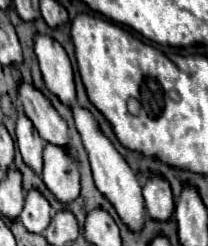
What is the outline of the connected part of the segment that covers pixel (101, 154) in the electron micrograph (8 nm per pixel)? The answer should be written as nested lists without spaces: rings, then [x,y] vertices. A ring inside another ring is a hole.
[[[74,106],[72,108],[74,114],[74,122],[76,128],[82,136],[84,148],[88,152],[90,158],[90,166],[92,166],[92,174],[94,174],[94,182],[98,186],[98,190],[114,204],[120,220],[130,228],[130,230],[140,230],[144,224],[144,214],[146,214],[146,206],[144,206],[144,198],[142,198],[142,188],[140,182],[136,178],[136,174],[130,170],[130,166],[126,164],[126,160],[120,156],[120,152],[114,148],[114,144],[104,136],[104,132],[100,130],[100,124],[96,122],[96,118],[92,116],[90,110]]]

